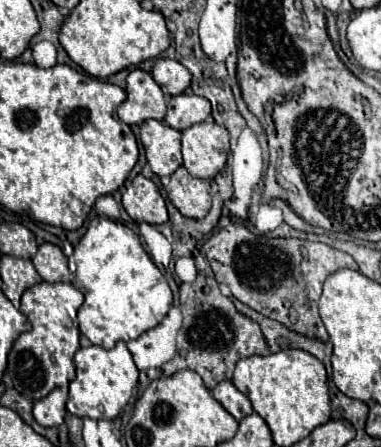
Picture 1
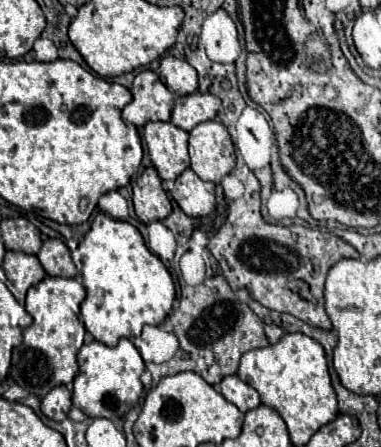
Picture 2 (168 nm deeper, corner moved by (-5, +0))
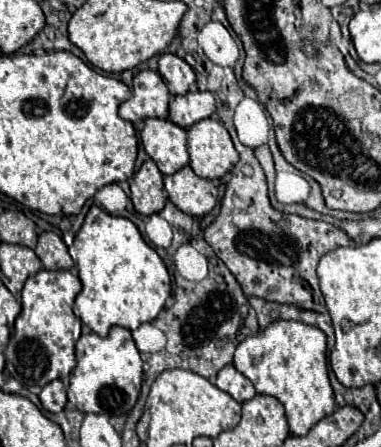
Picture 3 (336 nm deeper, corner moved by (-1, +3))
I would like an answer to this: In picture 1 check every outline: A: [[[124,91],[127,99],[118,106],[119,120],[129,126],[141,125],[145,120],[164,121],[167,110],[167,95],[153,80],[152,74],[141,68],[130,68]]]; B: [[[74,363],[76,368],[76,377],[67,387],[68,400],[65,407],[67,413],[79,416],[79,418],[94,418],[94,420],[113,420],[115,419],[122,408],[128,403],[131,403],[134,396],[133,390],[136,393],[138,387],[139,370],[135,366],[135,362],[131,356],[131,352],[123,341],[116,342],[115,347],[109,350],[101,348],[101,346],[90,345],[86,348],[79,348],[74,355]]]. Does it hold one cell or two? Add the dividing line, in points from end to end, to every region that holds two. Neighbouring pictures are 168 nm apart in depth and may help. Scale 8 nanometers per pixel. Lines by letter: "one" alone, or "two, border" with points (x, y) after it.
A: one
B: one

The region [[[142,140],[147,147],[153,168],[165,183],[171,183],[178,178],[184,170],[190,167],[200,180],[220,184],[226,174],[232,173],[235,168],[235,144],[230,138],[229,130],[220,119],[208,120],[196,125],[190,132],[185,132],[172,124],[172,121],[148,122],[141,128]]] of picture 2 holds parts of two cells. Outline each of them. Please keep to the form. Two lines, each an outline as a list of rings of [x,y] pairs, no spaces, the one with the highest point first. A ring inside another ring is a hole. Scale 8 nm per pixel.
[[[220,119],[208,120],[188,132],[190,169],[200,180],[220,184],[235,168],[235,144]]]
[[[172,121],[148,122],[141,128],[142,140],[147,147],[153,168],[165,183],[171,183],[190,166],[188,139],[189,134],[172,124]]]

